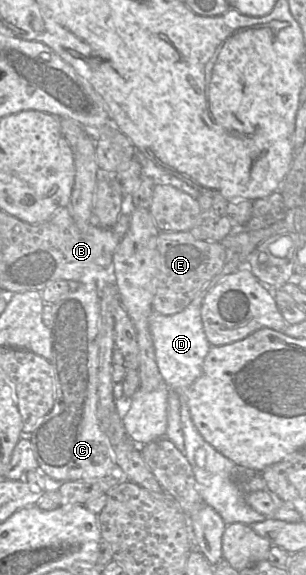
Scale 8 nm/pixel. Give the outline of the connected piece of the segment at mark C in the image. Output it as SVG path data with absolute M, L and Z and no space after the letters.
M95 282L82 284L77 291L68 294L53 305L53 327L51 329L52 349L51 364L55 370L55 399L51 411L36 423L33 432L28 436L32 444L38 467L52 480L57 482L75 481L83 479L98 479L110 475L116 463L115 454L109 439L101 427L98 419L98 365L99 365L99 320L100 320L100 298Z

